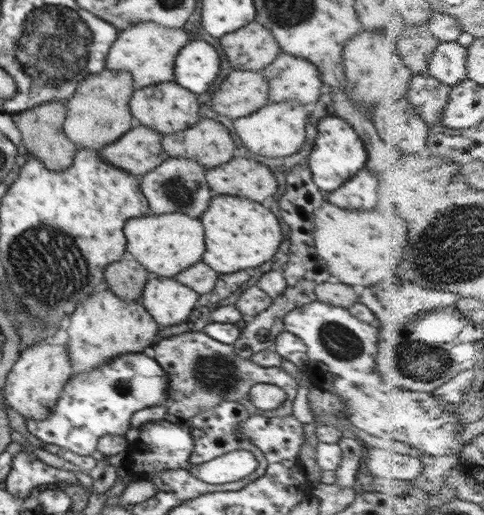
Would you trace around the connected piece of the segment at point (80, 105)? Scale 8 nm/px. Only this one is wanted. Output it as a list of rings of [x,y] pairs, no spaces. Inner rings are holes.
[[[104,68],[102,72],[96,75],[88,75],[88,78],[80,80],[78,88],[67,99],[66,118],[63,124],[64,134],[72,140],[77,149],[91,149],[96,152],[100,151],[98,148],[104,149],[109,144],[112,144],[112,142],[117,142],[123,134],[127,134],[135,125],[134,118],[130,112],[130,106],[128,106],[134,91],[134,80],[130,72]]]

